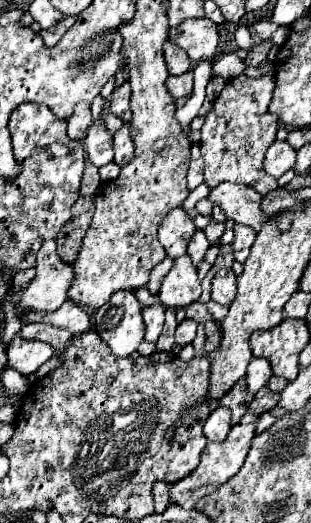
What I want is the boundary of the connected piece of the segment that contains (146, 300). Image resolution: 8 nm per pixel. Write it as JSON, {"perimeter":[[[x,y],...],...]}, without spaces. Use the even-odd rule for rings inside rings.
{"perimeter":[[[139,288],[139,290],[135,290],[135,296],[137,296],[137,300],[141,302],[143,308],[145,308],[145,306],[151,306],[151,304],[161,304],[159,296],[157,296],[157,294],[151,294],[149,288]]]}

